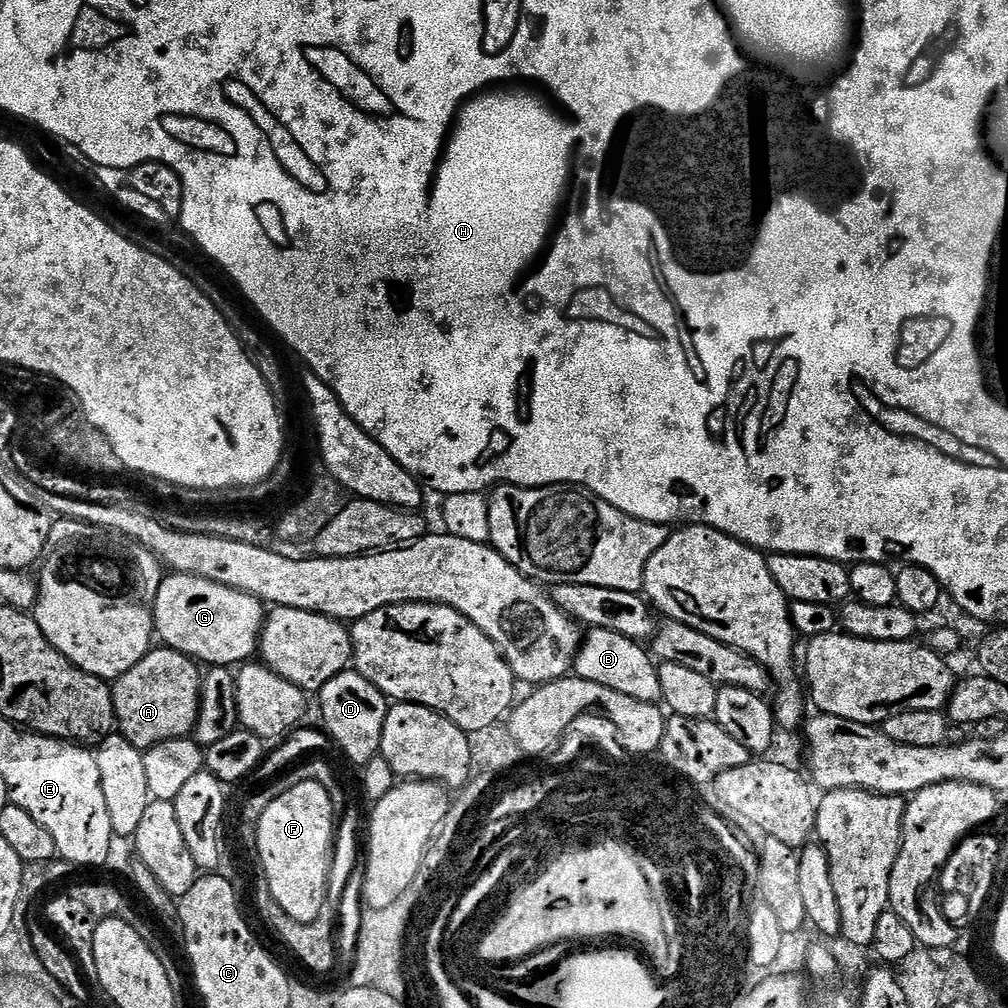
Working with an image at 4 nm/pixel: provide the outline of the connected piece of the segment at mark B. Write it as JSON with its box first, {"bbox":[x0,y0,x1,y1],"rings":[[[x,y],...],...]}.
{"bbox":[574,629,660,704],"rings":[[[587,629],[576,653],[574,672],[584,680],[610,686],[618,694],[638,698],[638,702],[656,704],[660,700],[660,675],[649,649],[643,643],[614,634],[614,630]]]}

